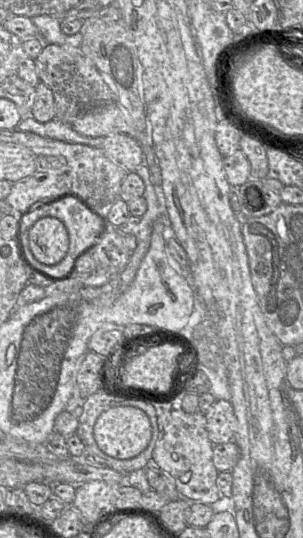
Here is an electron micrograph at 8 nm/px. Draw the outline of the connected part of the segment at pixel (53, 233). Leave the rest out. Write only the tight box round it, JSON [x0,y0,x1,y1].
[28,217,69,265]

